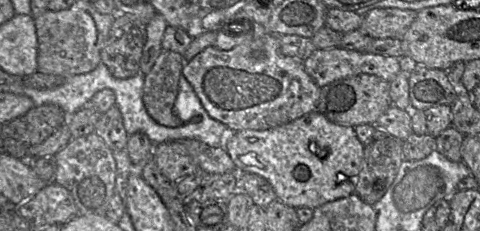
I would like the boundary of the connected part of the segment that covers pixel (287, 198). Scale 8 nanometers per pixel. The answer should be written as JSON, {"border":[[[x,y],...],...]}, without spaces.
{"border":[[[318,111],[271,129],[229,131],[223,147],[237,169],[267,179],[275,190],[277,200],[294,208],[314,209],[326,202],[355,193],[355,179],[364,162],[364,144],[358,139],[354,127],[331,122]]]}

